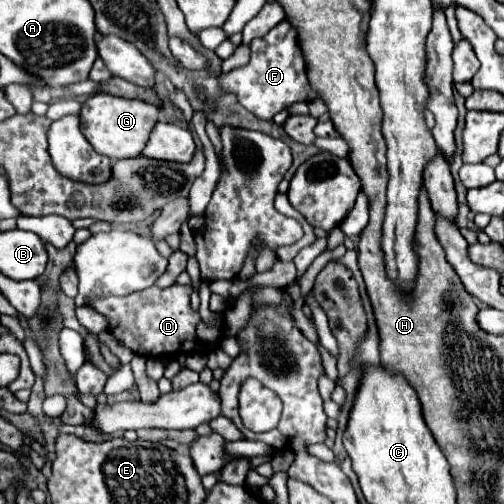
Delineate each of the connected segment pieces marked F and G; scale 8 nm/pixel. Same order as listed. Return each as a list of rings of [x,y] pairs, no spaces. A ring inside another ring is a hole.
[[[288,21],[278,23],[264,37],[254,39],[250,43],[250,49],[252,49],[252,55],[248,65],[236,67],[234,71],[224,73],[224,77],[220,79],[222,79],[222,91],[234,91],[242,107],[252,111],[258,119],[272,119],[278,111],[286,109],[290,103],[294,101],[308,103],[316,97],[306,77],[304,57],[296,41],[294,27]]]
[[[96,93],[82,103],[80,129],[82,135],[92,143],[94,151],[118,161],[128,157],[138,157],[146,145],[152,127],[158,121],[158,107],[142,103],[138,99],[122,99],[110,93]]]

